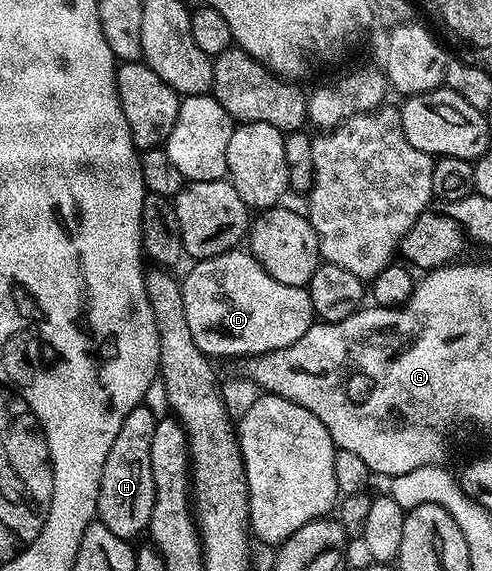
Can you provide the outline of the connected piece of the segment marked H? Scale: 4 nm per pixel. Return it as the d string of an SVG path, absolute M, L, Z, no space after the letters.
M142 404L127 412L127 420L123 420L119 436L115 436L111 452L107 452L99 484L97 518L111 532L115 532L115 536L126 540L133 540L136 534L146 533L155 504L155 476L151 472L151 440L155 437L159 418L147 407L148 405Z

